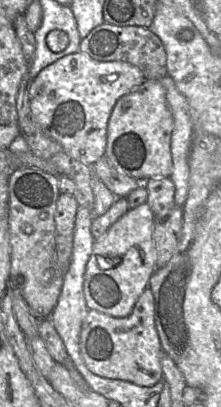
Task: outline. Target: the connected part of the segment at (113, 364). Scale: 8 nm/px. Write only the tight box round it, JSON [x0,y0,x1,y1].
[80,286,163,387]

